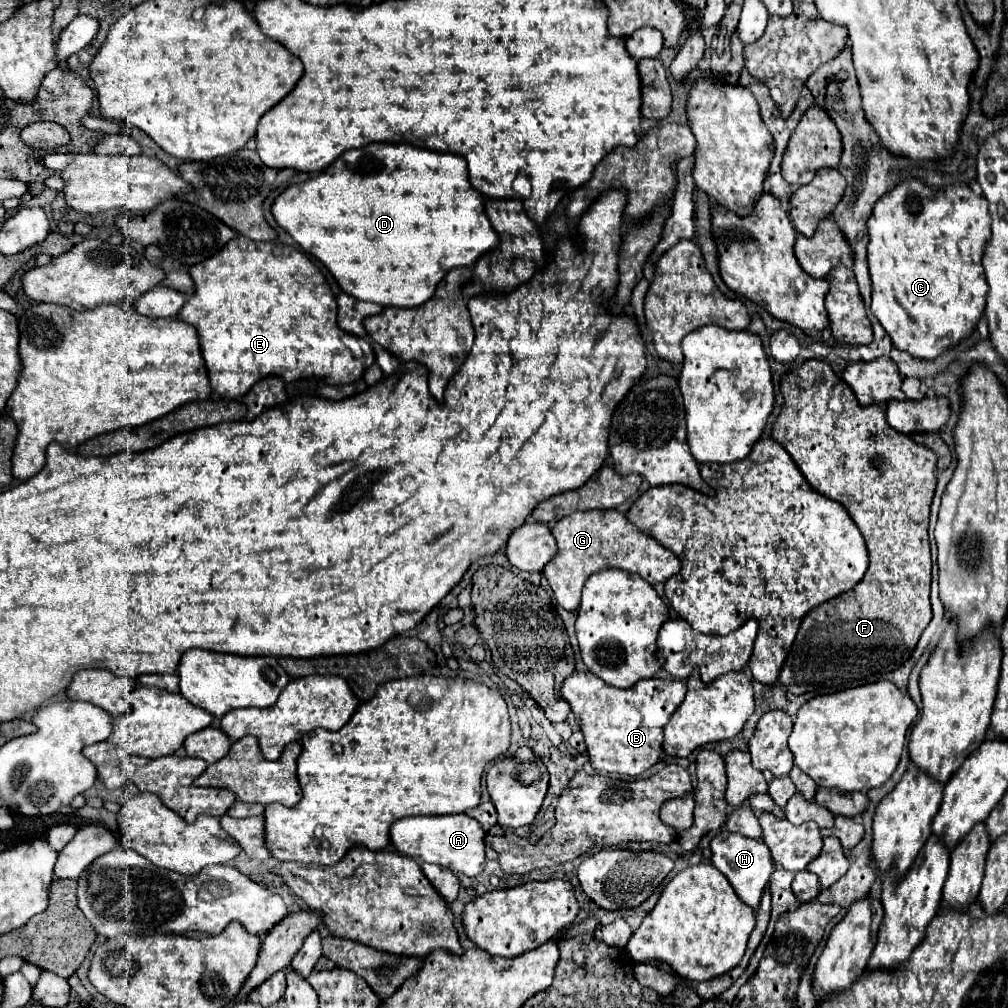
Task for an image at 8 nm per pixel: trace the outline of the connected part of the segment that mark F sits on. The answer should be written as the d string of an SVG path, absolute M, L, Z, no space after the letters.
M810 359L792 369L784 375L780 389L784 407L772 427L772 439L792 455L794 463L814 491L842 503L848 509L866 539L869 554L868 571L862 583L848 593L822 603L802 619L792 649L780 669L778 685L782 689L792 695L810 693L810 697L814 697L820 693L834 693L846 687L872 683L898 669L912 655L922 631L930 623L932 561L928 517L934 497L934 451L914 443L908 435L892 431L886 423L886 411L882 405L860 407L852 389L824 361Z

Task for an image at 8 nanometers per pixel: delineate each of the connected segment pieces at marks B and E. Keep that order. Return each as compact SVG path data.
M574 671L562 687L562 699L572 707L572 713L584 733L588 757L596 771L620 773L636 777L650 769L662 753L662 729L680 707L686 695L686 683L680 679L644 679L630 689L606 685L590 671Z
M238 235L236 239L232 239L230 243L226 243L226 247L216 253L214 257L206 259L204 263L196 263L190 267L190 275L194 279L194 285L196 285L196 293L190 301L186 301L186 305L182 307L180 311L180 319L192 323L196 329L198 329L198 335L200 335L200 347L202 347L202 357L206 361L206 369L208 369L208 377L210 377L210 385L216 393L220 393L222 397L228 397L228 399L238 399L238 397L244 397L252 385L256 385L260 379L268 377L268 375L276 375L280 377L284 383L294 383L298 379L318 379L318 381L324 381L328 385L348 385L348 383L356 383L364 377L364 371L368 367L372 367L376 363L376 353L372 349L370 343L364 343L362 345L362 351L364 355L360 359L356 359L350 349L342 343L342 329L338 327L336 323L336 313L338 313L338 307L336 307L336 297L332 295L330 291L330 285L326 283L322 271L304 255L300 253L298 249L290 247L290 245L282 245L282 243L274 243L274 241L252 241L248 237L242 237Z

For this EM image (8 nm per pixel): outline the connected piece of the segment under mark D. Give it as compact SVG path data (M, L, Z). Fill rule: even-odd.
M368 143L360 149L350 149L344 155L340 155L328 169L324 169L318 177L308 179L304 183L288 187L284 193L280 193L272 205L272 215L276 223L286 229L294 241L312 257L322 261L328 271L334 275L338 285L344 293L360 299L378 303L382 307L420 307L420 303L426 303L432 295L436 285L444 279L444 275L454 267L470 267L484 255L484 251L492 251L500 239L496 239L496 231L492 231L492 225L488 223L488 217L484 215L484 201L482 195L470 185L468 179L468 167L464 163L462 155L448 155L438 151L428 151L422 147L414 147L410 143Z

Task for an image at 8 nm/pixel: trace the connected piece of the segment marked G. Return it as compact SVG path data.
M616 509L572 513L552 525L552 535L558 543L558 555L544 567L542 573L548 579L556 601L568 611L576 611L586 579L602 569L624 569L656 585L676 575L682 567L680 559L672 551L656 543L650 535L644 535Z

